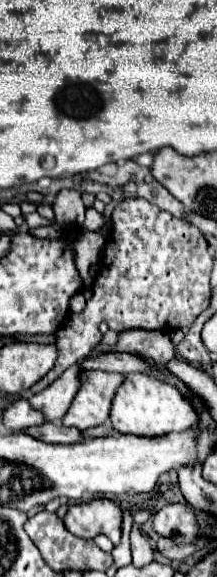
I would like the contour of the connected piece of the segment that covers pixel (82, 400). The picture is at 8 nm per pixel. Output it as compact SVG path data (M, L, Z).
M81 371L81 391L75 395L67 415L63 417L63 425L85 431L105 423L109 419L113 393L121 381L121 373Z

